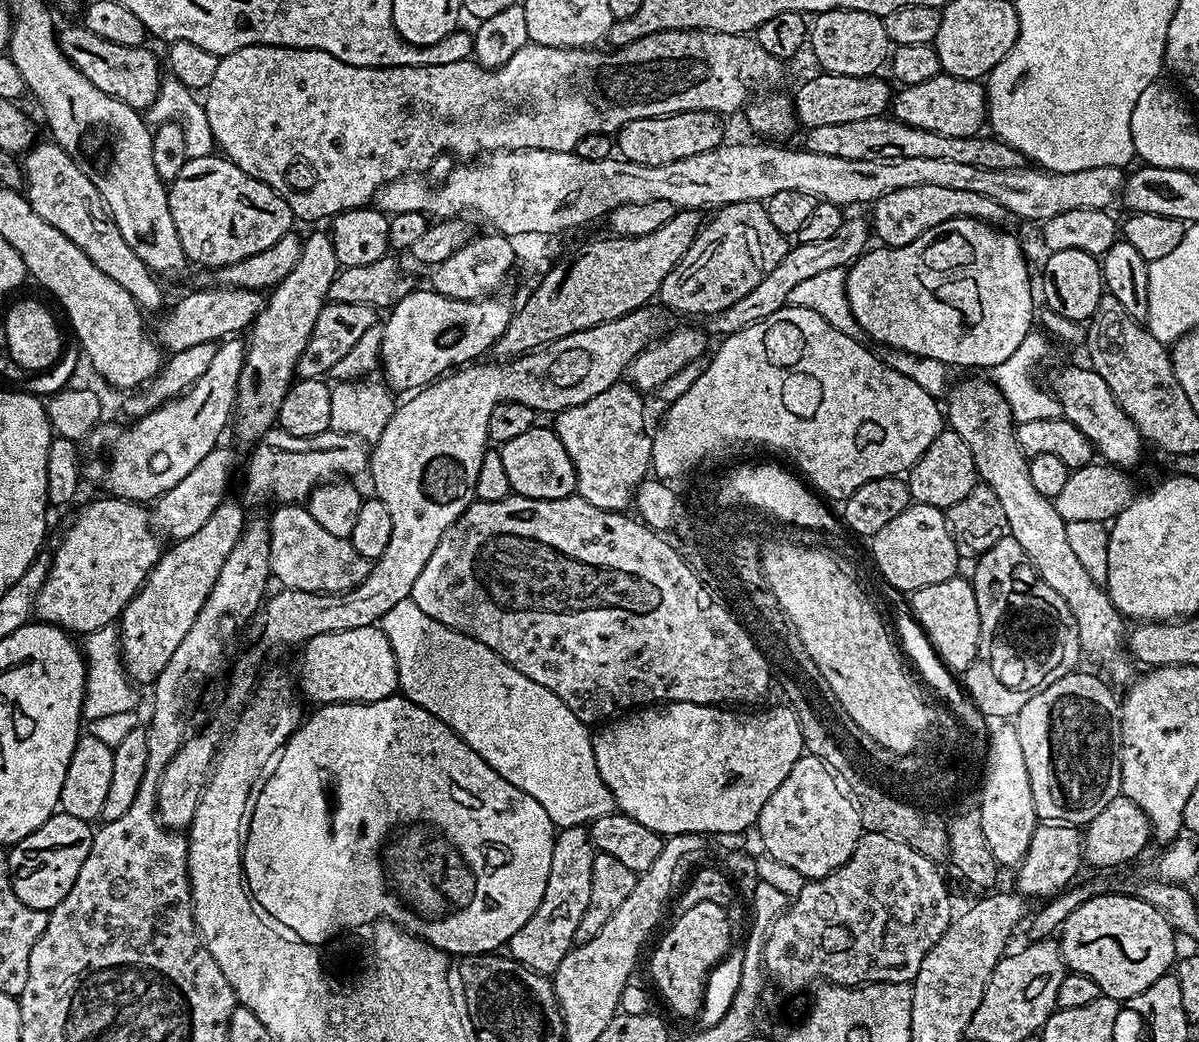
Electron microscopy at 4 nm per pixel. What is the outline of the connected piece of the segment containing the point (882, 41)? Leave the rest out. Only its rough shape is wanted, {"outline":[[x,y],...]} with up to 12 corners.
{"outline":[[821,12],[810,52],[833,76],[874,76],[890,60],[881,17]]}

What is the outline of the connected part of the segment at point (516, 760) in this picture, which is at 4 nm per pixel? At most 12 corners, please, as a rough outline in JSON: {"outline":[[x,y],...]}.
{"outline":[[384,615],[399,691],[557,829],[617,811],[593,733],[482,642]]}

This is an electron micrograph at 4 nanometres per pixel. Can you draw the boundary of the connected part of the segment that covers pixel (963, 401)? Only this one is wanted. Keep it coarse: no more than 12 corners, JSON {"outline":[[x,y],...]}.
{"outline":[[988,378],[947,389],[947,427],[1007,531],[1070,606],[1083,655],[1133,679],[1125,617],[1086,574]]}

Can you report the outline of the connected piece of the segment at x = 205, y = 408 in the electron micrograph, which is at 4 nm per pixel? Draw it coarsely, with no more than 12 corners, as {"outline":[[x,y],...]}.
{"outline":[[245,347],[194,386],[80,444],[83,479],[155,501],[221,443]]}

